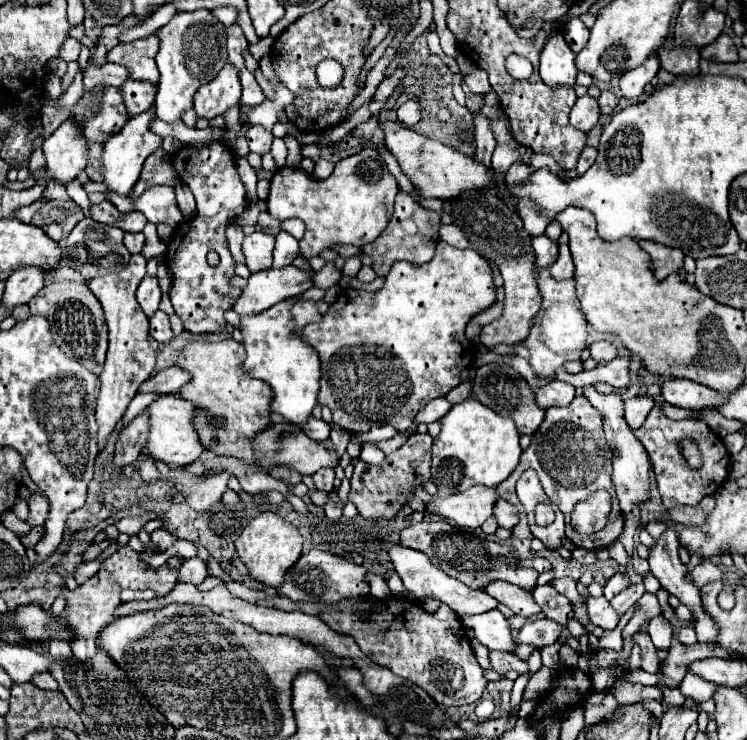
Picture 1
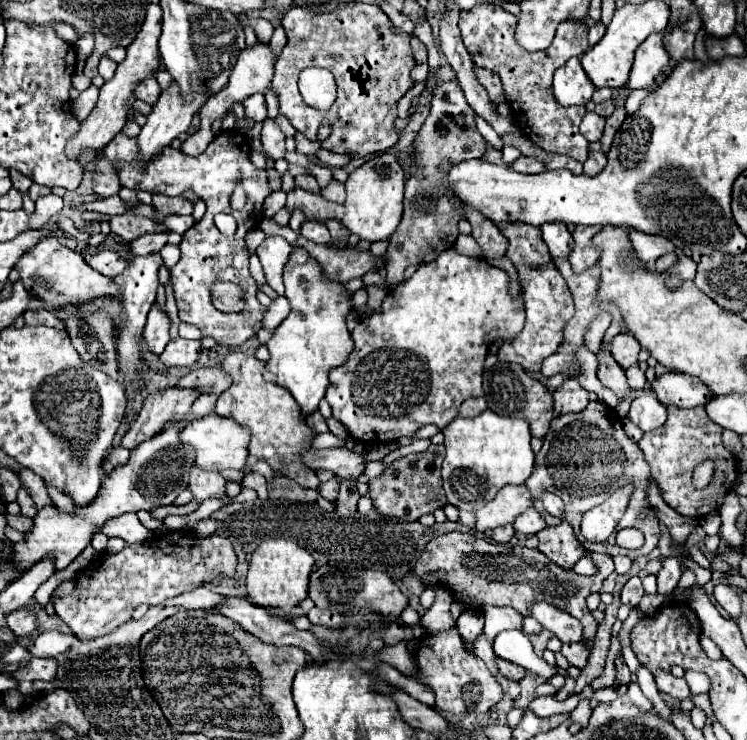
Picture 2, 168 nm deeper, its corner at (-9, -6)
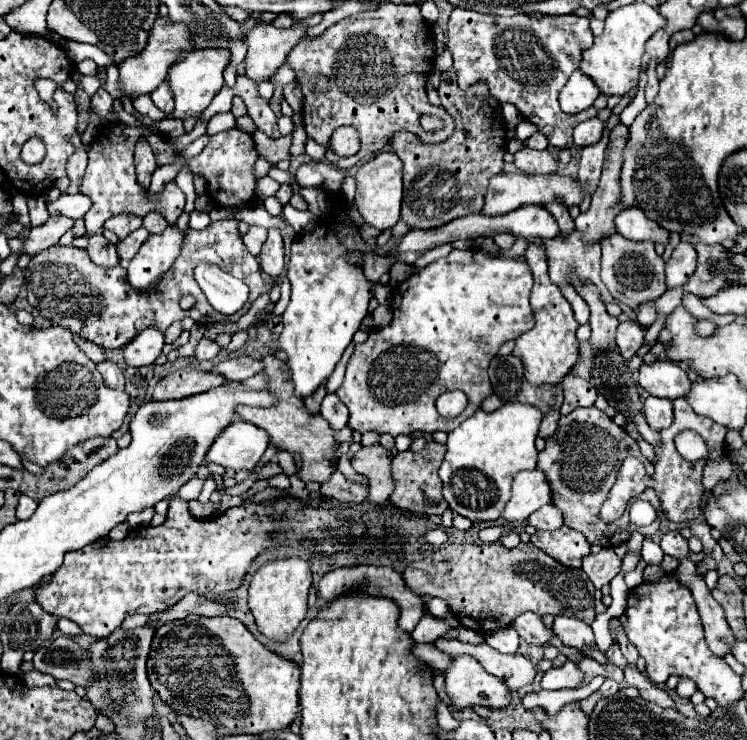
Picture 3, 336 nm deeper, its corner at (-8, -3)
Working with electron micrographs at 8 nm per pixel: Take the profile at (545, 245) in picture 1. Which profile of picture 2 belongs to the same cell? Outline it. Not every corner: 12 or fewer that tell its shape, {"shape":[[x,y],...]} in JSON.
{"shape":[[564,223],[540,227],[552,257],[568,257],[574,239]]}

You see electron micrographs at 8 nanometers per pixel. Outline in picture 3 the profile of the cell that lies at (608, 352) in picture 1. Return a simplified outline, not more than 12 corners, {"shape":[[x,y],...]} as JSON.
{"shape":[[621,322],[617,348],[631,360],[643,346],[645,330],[635,322]]}

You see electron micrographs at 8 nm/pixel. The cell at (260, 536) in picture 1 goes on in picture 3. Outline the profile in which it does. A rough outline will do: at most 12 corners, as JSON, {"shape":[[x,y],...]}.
{"shape":[[279,558],[249,584],[259,630],[285,640],[305,618],[309,562]]}

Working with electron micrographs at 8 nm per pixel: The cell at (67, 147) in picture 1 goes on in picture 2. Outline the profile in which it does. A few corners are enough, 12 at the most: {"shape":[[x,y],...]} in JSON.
{"shape":[[162,9],[146,21],[100,89],[66,153],[100,151],[126,125],[134,83],[156,77]]}

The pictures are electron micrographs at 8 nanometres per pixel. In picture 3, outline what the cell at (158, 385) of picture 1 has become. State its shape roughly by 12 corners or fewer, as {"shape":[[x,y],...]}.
{"shape":[[247,356],[223,360],[211,372],[241,382],[261,372],[261,362]]}

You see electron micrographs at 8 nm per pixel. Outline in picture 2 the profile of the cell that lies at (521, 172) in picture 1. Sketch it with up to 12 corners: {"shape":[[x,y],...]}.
{"shape":[[518,157],[512,169],[518,173],[542,173],[546,167],[534,157]]}

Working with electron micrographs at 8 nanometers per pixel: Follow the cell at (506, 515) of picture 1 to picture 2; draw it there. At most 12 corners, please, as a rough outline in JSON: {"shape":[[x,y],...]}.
{"shape":[[536,509],[524,511],[514,529],[536,535],[546,521]]}

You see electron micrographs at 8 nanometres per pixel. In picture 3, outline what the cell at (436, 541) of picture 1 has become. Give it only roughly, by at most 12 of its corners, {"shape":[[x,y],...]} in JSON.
{"shape":[[443,544],[403,572],[461,626],[593,624],[595,588],[537,546]]}

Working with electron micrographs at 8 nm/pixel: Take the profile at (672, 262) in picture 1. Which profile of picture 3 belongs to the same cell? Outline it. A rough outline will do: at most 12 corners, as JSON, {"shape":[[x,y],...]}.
{"shape":[[639,208],[615,218],[617,232],[633,242],[665,244],[669,232]]}

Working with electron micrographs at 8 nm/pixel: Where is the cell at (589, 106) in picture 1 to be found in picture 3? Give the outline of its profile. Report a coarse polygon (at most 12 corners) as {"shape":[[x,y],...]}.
{"shape":[[597,118],[579,122],[573,130],[575,146],[595,144],[603,134]]}

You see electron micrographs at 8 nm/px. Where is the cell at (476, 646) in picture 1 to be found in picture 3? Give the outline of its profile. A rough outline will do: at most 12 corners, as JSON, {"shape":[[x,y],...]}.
{"shape":[[531,612],[517,616],[511,626],[523,640],[547,644],[553,632]]}

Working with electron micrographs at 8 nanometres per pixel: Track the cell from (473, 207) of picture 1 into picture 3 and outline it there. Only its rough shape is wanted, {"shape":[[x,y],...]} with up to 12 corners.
{"shape":[[529,242],[535,326],[515,340],[531,384],[559,384],[577,362],[573,308]]}

